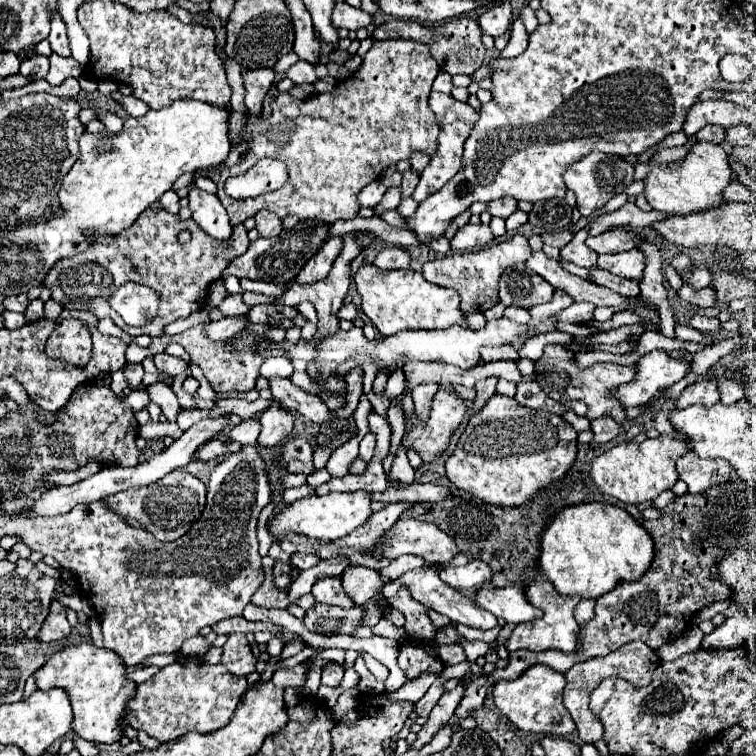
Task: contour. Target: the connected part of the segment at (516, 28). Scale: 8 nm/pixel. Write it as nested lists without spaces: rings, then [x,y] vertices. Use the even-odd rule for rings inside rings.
[[[516,19],[514,25],[512,25],[510,41],[508,41],[508,45],[500,51],[500,57],[504,57],[504,59],[516,57],[516,55],[520,55],[526,47],[528,47],[528,33],[526,33],[523,23],[520,23],[520,21]]]

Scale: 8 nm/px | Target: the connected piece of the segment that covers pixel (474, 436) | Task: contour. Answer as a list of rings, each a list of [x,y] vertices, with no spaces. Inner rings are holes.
[[[496,393],[486,403],[482,413],[476,413],[476,417],[472,417],[462,431],[454,453],[446,461],[446,477],[452,485],[470,493],[472,497],[480,497],[482,501],[488,501],[492,505],[520,507],[532,501],[548,485],[560,483],[566,477],[576,461],[576,437],[578,433],[560,415],[554,415],[546,409],[528,409],[520,405],[514,397]]]

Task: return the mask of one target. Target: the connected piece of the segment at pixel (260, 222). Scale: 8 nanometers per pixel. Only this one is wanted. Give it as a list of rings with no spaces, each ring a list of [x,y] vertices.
[[[260,211],[254,215],[256,219],[256,229],[260,233],[260,237],[276,237],[280,235],[282,231],[282,221],[274,215],[274,213],[268,213],[268,211]]]

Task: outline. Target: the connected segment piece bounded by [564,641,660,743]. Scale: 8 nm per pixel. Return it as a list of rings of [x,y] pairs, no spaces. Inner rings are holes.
[[[632,641],[628,645],[622,645],[620,649],[616,649],[616,653],[610,653],[608,657],[596,657],[596,661],[588,659],[582,663],[576,663],[572,669],[568,669],[564,673],[566,677],[566,687],[564,687],[564,705],[570,711],[576,729],[580,733],[580,739],[586,743],[596,743],[598,739],[602,739],[604,727],[602,723],[596,719],[594,713],[590,713],[588,709],[588,701],[590,701],[590,693],[606,679],[606,677],[622,677],[626,681],[630,681],[636,687],[648,685],[652,681],[652,673],[654,669],[660,665],[660,659],[656,657],[656,653],[644,645],[642,641]]]

